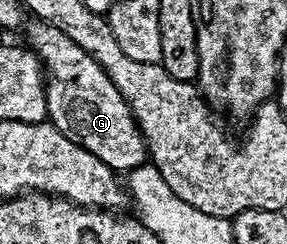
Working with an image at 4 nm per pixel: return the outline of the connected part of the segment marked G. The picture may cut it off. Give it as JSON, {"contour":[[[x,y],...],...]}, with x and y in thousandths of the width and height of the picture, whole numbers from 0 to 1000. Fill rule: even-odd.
{"contour":[[[108,78],[87,102],[87,131],[87,176],[146,250],[171,504],[188,508],[223,566],[251,566],[265,598],[293,598],[307,631],[334,631],[334,648],[404,713],[453,709],[512,668],[509,590],[446,418],[432,418],[418,369],[390,352],[390,320],[362,303],[334,238],[321,238],[321,221],[293,221],[237,139],[195,123],[195,107],[167,107],[167,90],[150,82]]]}

